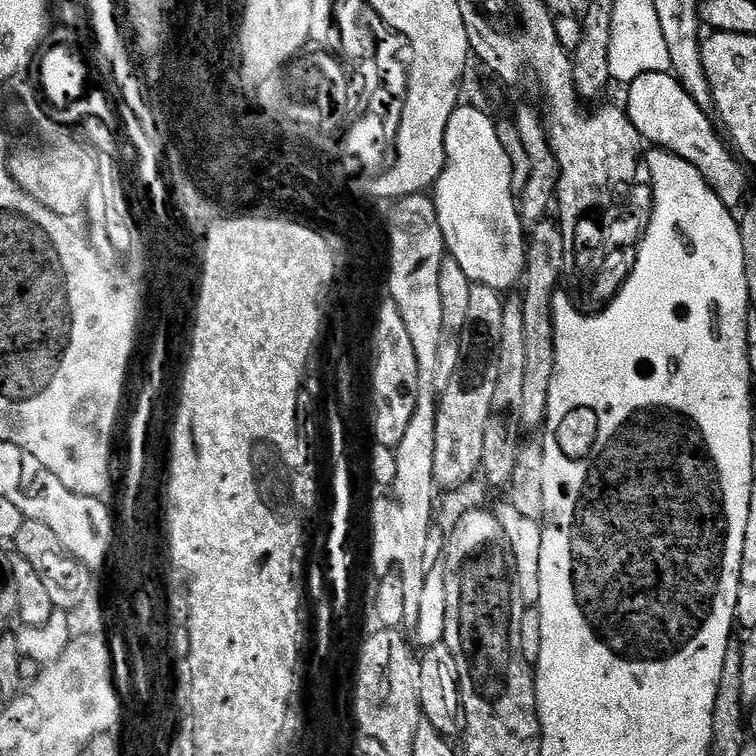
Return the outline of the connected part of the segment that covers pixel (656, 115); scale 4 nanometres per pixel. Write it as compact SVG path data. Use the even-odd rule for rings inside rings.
M672 72L642 74L631 80L627 88L626 111L640 137L647 143L649 140L649 145L664 148L678 158L690 162L690 166L694 166L704 175L704 180L718 194L723 204L733 210L739 209L746 200L741 161L734 155L717 125L714 122L712 125L708 118L709 113L700 108L694 98L690 98L690 94L686 94L675 75Z

